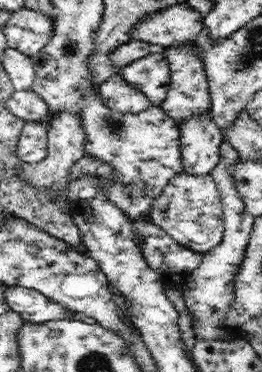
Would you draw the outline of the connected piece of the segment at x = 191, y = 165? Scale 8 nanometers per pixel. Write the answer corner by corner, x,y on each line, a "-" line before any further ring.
209,116
179,128
184,171
192,176
210,175
219,160
221,133

